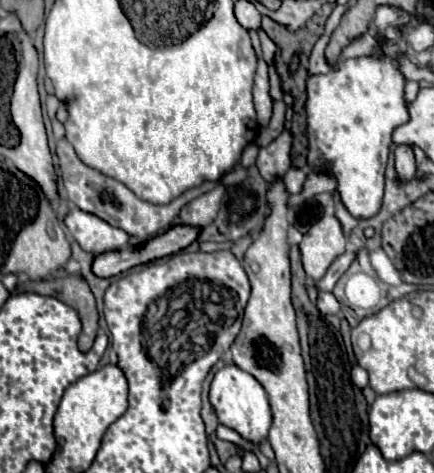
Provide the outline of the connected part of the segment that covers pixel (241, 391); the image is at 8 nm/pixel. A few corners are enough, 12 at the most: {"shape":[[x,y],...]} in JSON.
{"shape":[[235,364],[221,368],[209,400],[219,424],[259,446],[267,392]]}

